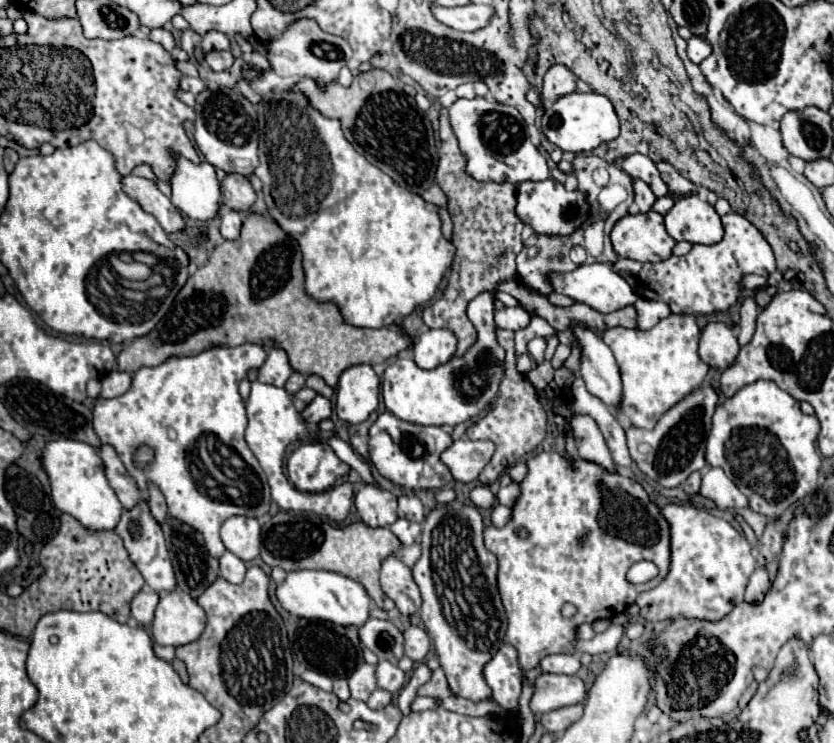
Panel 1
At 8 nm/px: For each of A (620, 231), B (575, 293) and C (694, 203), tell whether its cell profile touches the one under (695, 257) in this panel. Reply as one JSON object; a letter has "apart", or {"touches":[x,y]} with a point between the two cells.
{"A":{"touches":[645,262]},"B":{"touches":[624,280]},"C":{"touches":[718,241]}}

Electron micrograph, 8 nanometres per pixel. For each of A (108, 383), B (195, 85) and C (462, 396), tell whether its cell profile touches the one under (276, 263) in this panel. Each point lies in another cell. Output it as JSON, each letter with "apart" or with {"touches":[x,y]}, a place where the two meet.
{"A":{"touches":[123,371]},"B":"apart","C":{"touches":[391,360]}}

